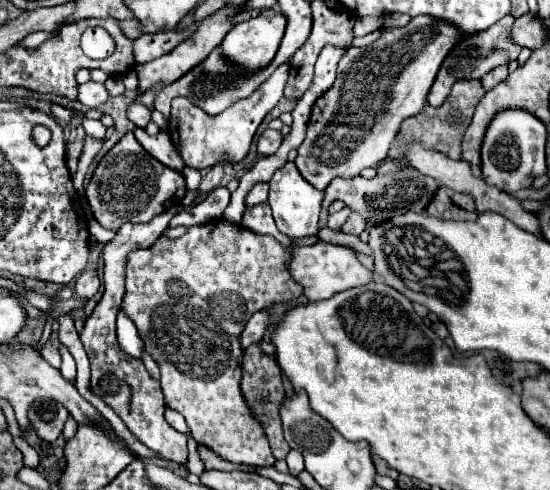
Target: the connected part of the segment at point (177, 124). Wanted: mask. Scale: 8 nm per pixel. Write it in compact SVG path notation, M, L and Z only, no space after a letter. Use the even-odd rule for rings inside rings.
M290 63L280 65L250 97L236 101L232 107L228 107L226 111L222 111L216 117L208 115L206 111L202 111L188 99L180 99L180 97L174 99L172 101L174 111L170 113L168 133L172 137L174 147L178 149L180 157L188 159L190 167L206 167L206 169L212 167L212 163L216 163L216 159L220 159L220 155L228 155L228 159L232 159L232 163L242 161L250 149L250 143L252 143L252 137L254 137L258 125L272 111L272 107L282 99L290 67L292 67Z

